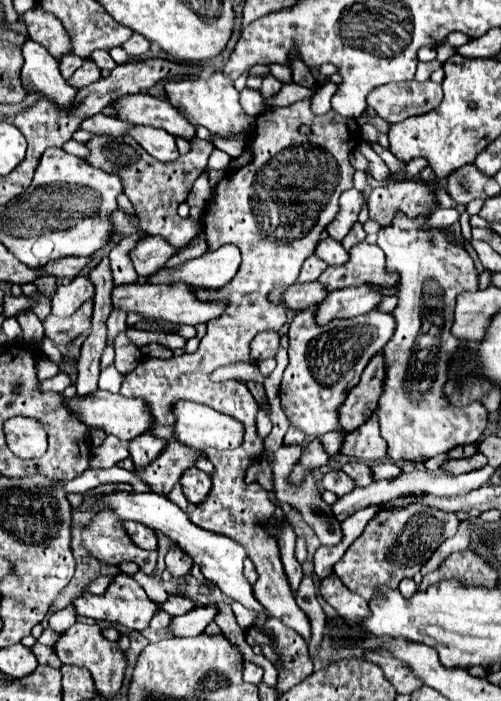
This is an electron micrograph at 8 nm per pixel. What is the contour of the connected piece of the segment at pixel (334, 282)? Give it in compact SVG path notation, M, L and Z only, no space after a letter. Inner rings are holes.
M366 241L352 247L348 263L324 269L318 281L326 287L326 291L356 287L362 283L376 283L382 287L396 285L396 277L384 271L382 249L378 245L368 245Z

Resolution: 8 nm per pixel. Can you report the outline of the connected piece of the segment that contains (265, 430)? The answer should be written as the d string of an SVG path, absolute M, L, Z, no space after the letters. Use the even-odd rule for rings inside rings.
M260 409L260 411L258 411L256 427L258 427L258 433L260 433L260 437L266 437L266 435L270 433L270 429L272 429L272 421L270 421L270 415L268 415L268 411L264 411L264 409Z

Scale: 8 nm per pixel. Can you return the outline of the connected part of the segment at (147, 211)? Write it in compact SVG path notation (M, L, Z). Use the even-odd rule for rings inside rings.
M96 135L90 141L86 141L86 145L90 149L86 161L92 167L104 169L106 173L116 173L122 179L124 193L132 201L136 215L140 217L140 229L144 229L146 235L162 235L172 247L178 249L178 247L184 247L200 233L198 221L192 221L190 217L180 217L176 211L178 211L178 205L186 201L194 179L206 171L208 157L216 149L214 143L196 137L196 141L190 141L190 151L170 163L160 163L152 159L128 135L126 137Z

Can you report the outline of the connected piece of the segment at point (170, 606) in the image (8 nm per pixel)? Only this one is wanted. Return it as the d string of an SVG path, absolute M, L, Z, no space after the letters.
M170 595L168 601L162 605L164 611L168 611L170 615L184 615L188 611L192 611L196 607L196 603L192 599L186 599L186 597L176 597L176 595Z

